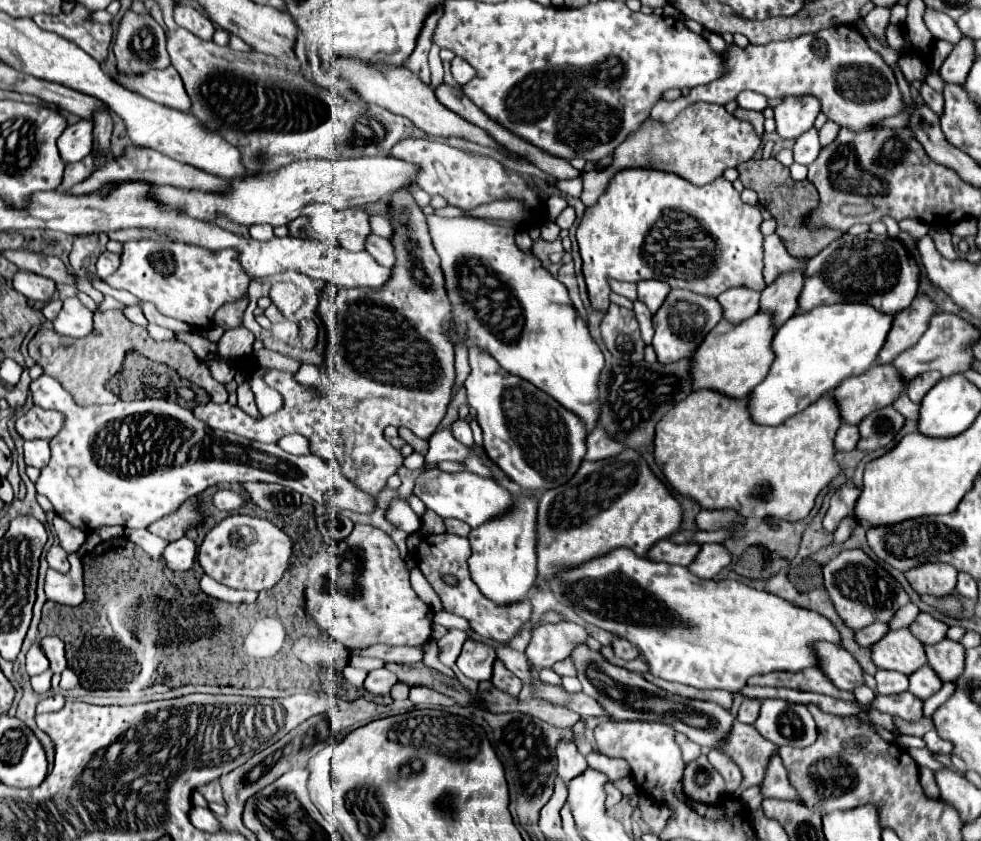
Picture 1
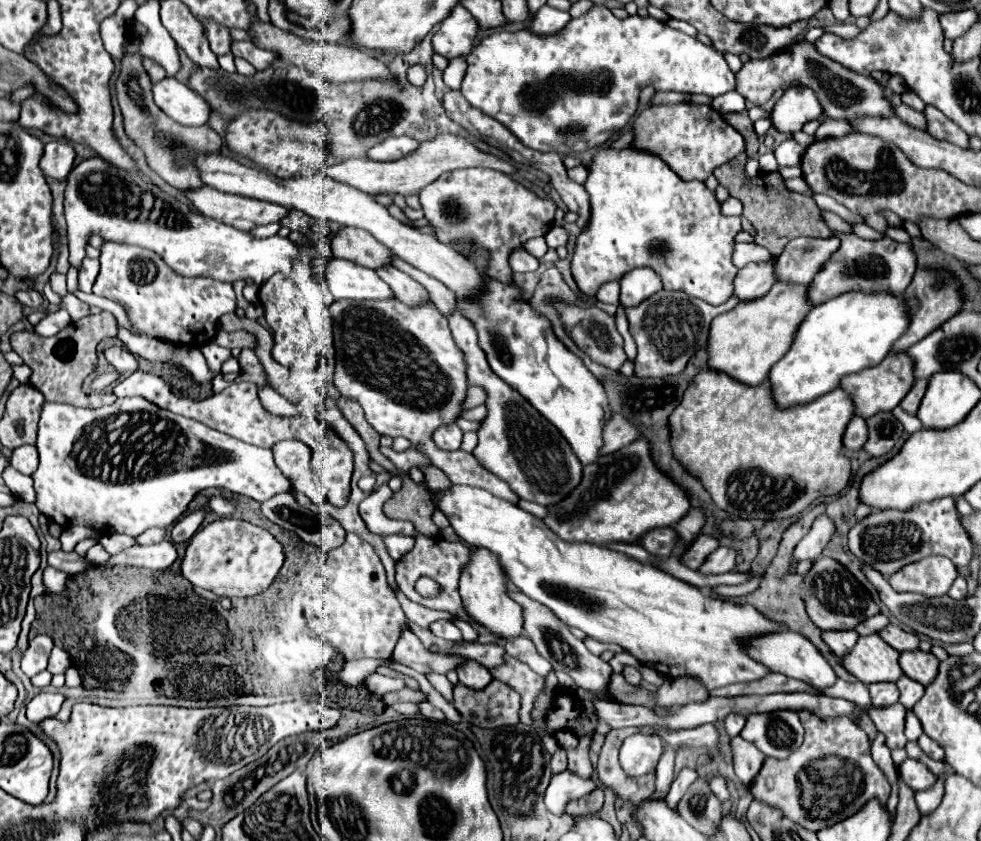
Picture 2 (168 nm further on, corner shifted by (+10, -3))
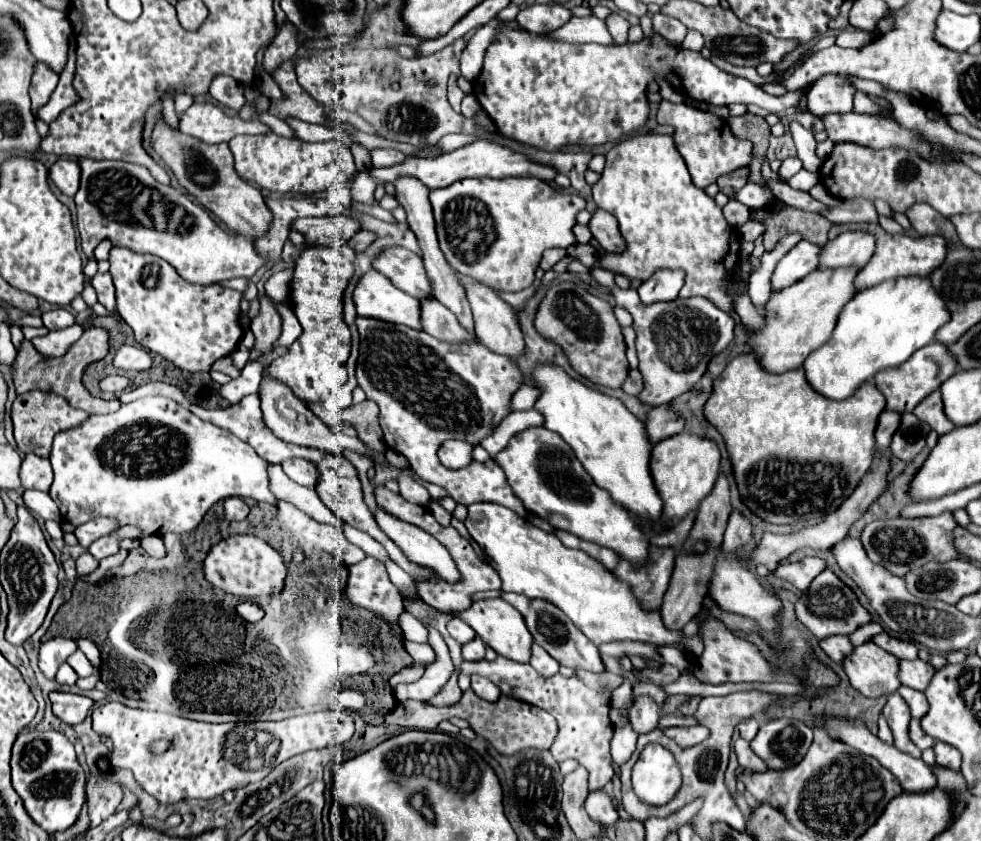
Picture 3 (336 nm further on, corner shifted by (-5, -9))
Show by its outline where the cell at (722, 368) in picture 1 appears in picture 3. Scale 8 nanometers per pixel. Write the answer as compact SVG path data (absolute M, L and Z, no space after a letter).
M860 267L812 271L794 285L784 287L768 299L764 307L766 327L762 331L752 333L750 337L750 347L754 349L756 357L760 359L766 371L782 373L802 365L812 351L822 347L832 337L842 307L856 295L854 279L858 271Z

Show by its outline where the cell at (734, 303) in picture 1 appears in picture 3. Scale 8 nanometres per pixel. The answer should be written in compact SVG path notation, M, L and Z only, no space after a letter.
M800 241L776 267L772 275L772 289L780 291L796 281L800 281L804 275L818 269L822 247L810 241Z

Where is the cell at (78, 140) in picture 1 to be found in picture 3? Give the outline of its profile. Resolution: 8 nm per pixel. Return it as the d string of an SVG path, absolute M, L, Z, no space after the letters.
M58 159L50 167L48 175L64 195L70 195L70 197L76 195L78 183L80 183L80 167L76 165L76 159Z

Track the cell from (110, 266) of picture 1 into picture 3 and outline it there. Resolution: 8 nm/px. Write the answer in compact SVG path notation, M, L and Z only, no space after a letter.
M98 273L92 279L92 287L96 289L98 295L98 303L102 303L108 311L112 311L116 307L116 297L114 297L114 283L112 283L112 275L110 273Z

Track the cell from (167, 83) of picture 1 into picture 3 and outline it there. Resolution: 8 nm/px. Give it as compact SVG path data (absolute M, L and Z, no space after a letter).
M194 103L180 119L180 131L202 143L228 143L236 135L264 135L270 127L262 121L240 121L212 103Z

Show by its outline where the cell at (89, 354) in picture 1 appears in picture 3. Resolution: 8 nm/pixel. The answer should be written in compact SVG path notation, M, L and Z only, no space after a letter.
M88 329L88 331L84 331L84 335L72 345L72 349L68 349L68 353L64 357L58 357L56 361L44 361L44 357L40 357L40 353L36 353L36 349L32 349L32 343L24 339L20 349L16 351L16 359L12 363L12 381L14 381L16 393L22 395L22 393L32 391L32 389L54 391L54 393L60 393L62 397L66 397L68 403L72 403L72 407L84 409L90 415L114 413L120 407L118 401L100 401L100 399L92 397L90 391L82 383L84 369L92 361L102 359L106 353L108 353L108 337L106 337L104 329Z

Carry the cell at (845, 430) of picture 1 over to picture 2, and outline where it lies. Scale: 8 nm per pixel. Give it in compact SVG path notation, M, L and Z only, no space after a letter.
M853 417L845 429L843 435L843 449L847 451L859 451L863 447L867 439L867 427L865 427L865 419L861 417Z

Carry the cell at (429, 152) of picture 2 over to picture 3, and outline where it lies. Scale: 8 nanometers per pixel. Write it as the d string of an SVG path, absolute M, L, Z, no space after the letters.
M476 141L472 145L466 145L462 149L442 153L432 159L416 159L416 157L406 157L402 163L384 167L384 169L372 169L372 175L378 179L378 183L386 181L396 181L400 175L412 175L418 177L428 189L438 189L438 187L448 187L454 181L466 179L466 177L490 177L490 179L506 179L506 177L536 177L542 181L552 181L556 177L556 169L550 165L540 165L534 161L528 161L522 153L516 153L512 149L506 149L502 145L490 143L490 141Z

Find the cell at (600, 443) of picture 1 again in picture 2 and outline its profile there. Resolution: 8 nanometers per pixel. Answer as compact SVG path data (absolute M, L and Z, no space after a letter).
M613 415L607 423L605 423L605 429L603 429L603 447L601 447L601 455L607 455L607 453L613 453L613 451L619 451L621 447L633 443L637 439L637 429L621 419L621 415Z

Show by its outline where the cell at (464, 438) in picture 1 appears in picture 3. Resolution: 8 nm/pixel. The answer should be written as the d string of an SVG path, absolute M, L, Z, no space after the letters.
M444 441L438 449L438 461L446 469L462 469L472 461L472 445L464 441Z

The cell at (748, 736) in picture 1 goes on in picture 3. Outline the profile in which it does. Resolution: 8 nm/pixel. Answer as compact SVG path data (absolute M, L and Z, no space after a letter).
M690 725L690 727L668 727L664 729L664 735L674 739L680 747L692 747L704 741L708 737L708 729L702 725Z

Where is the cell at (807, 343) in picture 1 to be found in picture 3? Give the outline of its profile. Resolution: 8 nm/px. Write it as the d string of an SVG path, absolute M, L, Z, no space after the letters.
M898 277L872 289L862 289L842 309L830 341L806 361L810 385L828 399L846 399L878 371L904 363L916 349L934 341L936 331L950 321L950 311L928 277Z

